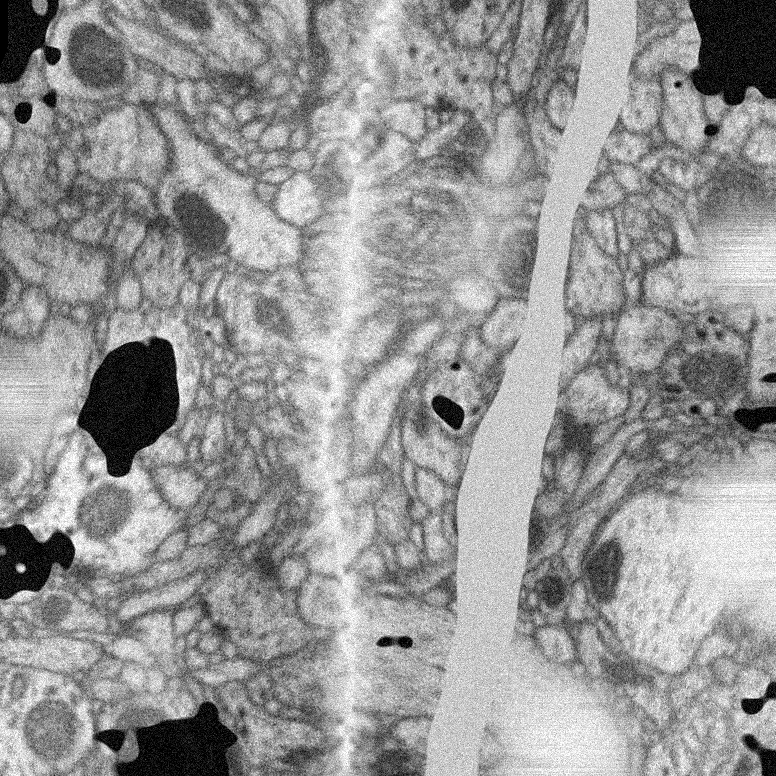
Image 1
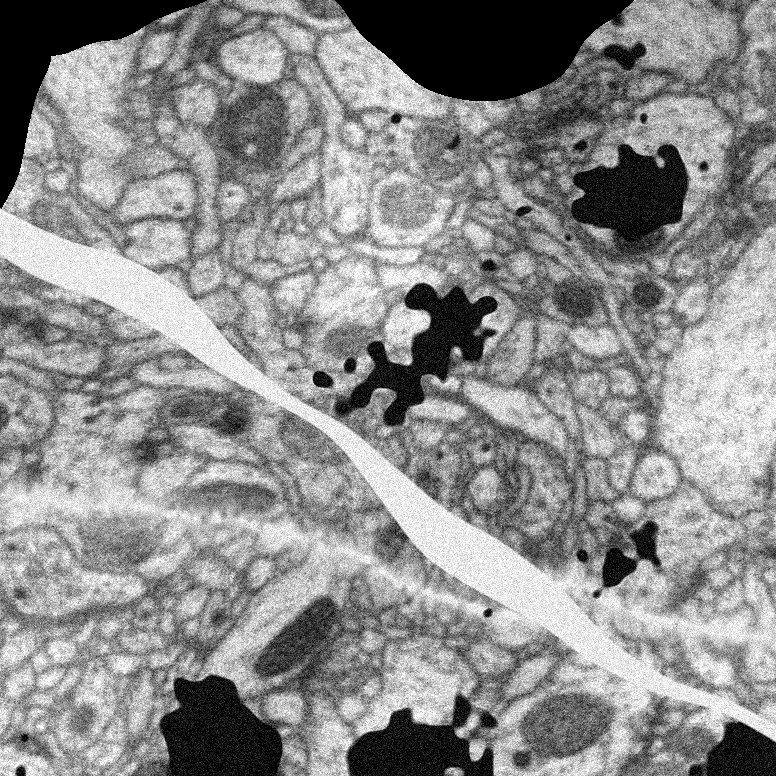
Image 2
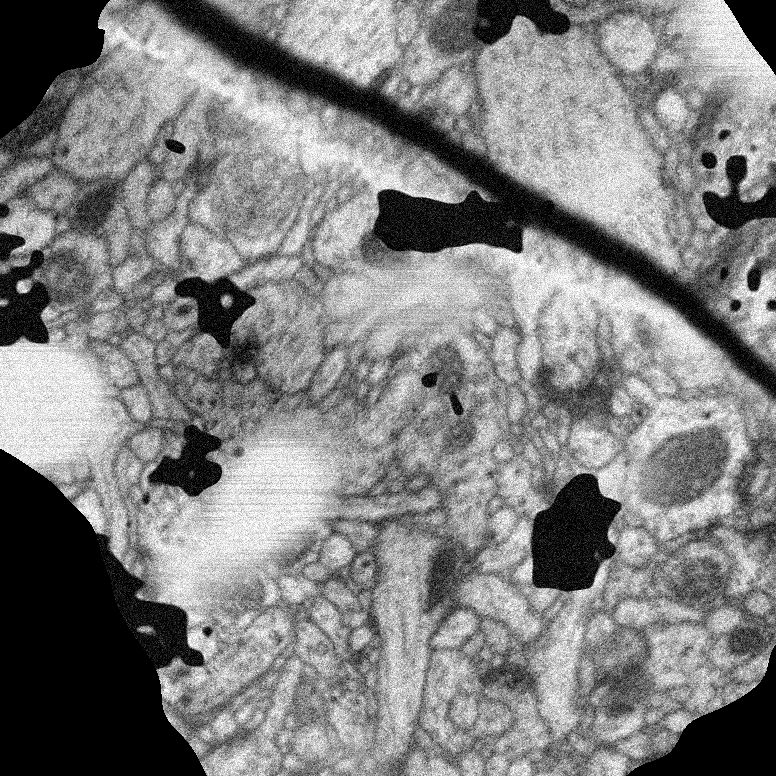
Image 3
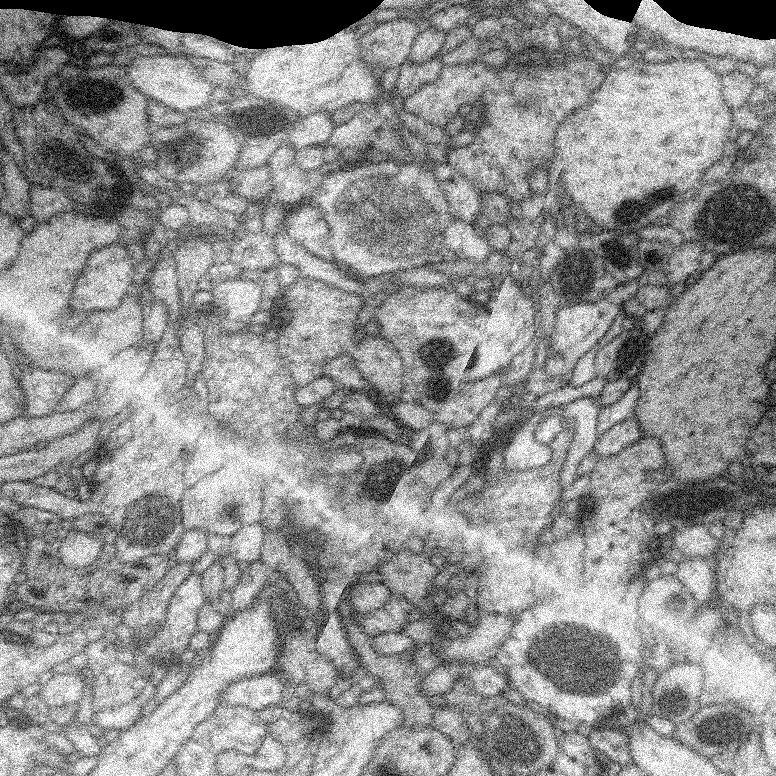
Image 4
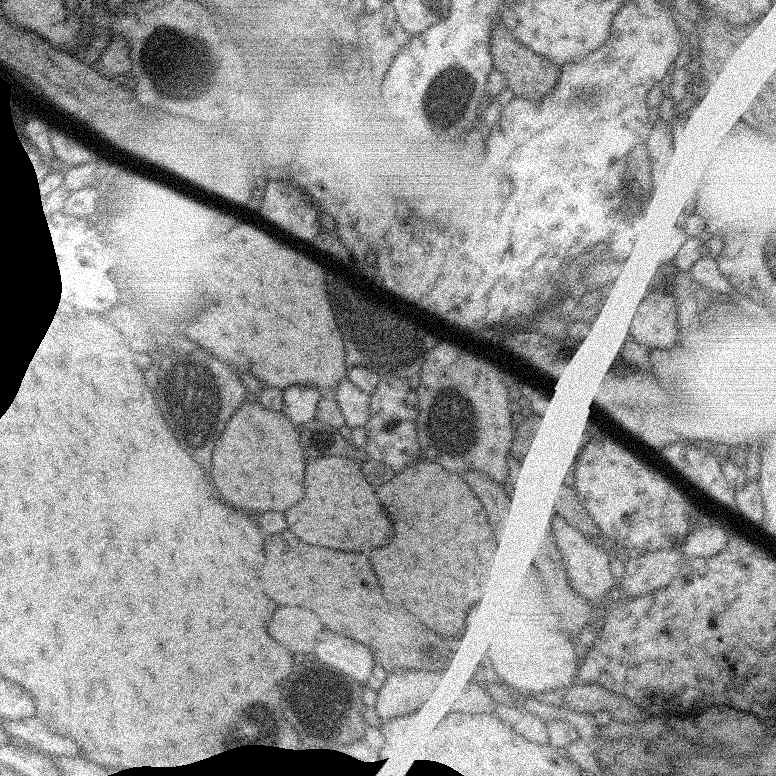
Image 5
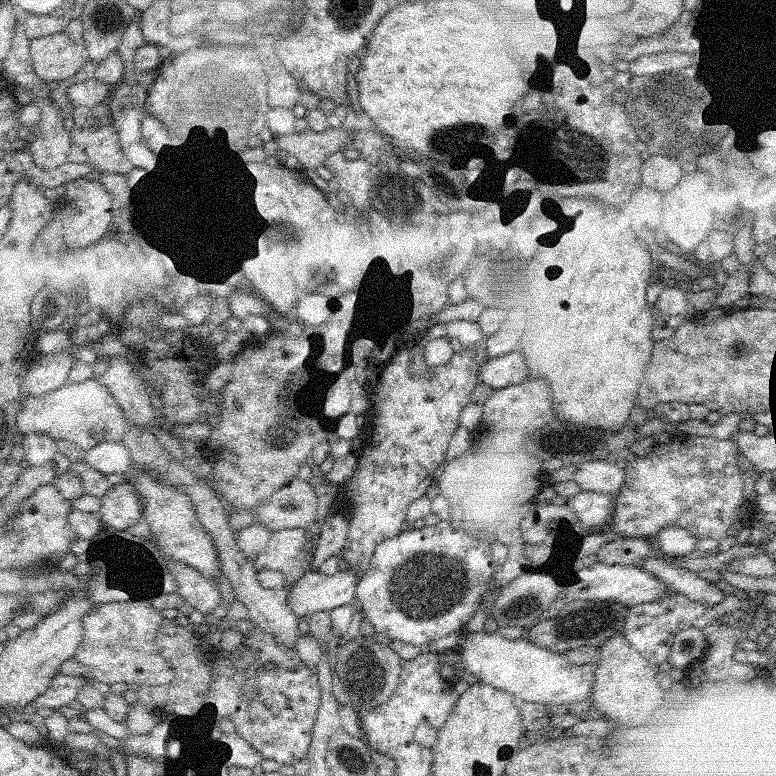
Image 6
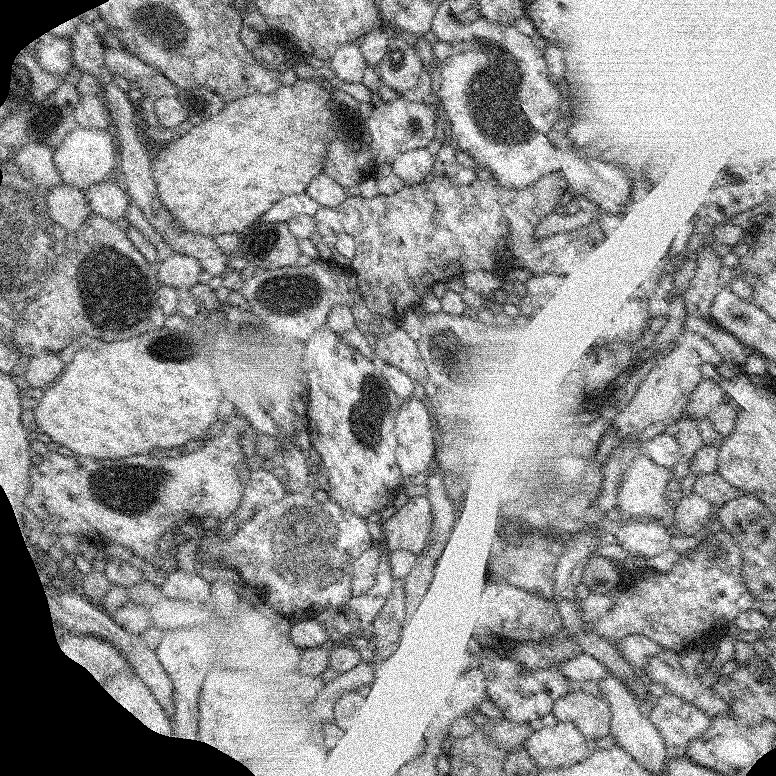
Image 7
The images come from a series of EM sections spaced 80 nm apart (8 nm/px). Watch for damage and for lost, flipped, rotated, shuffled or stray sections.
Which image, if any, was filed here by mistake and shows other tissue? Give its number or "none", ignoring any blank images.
5

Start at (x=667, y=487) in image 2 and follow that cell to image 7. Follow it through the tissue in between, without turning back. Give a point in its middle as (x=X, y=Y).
(x=325, y=191)

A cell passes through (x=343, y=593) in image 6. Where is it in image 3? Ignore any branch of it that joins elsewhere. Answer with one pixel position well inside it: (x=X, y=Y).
(x=607, y=485)

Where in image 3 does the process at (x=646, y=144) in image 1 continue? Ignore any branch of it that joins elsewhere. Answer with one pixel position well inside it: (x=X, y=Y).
(x=135, y=397)

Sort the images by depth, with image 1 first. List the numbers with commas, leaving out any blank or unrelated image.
1, 2, 3, 4, 6, 7

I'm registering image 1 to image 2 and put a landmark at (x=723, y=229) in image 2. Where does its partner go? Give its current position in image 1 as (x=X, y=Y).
(x=601, y=667)

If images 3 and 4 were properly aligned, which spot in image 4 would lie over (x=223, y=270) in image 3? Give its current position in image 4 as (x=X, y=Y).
(x=309, y=244)

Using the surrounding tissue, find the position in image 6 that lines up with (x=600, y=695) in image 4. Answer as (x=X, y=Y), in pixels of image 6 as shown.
(x=444, y=619)

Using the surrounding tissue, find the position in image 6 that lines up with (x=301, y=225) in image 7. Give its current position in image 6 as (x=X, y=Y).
(x=491, y=321)

